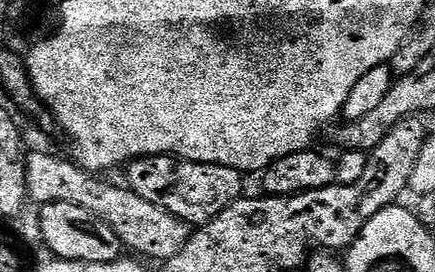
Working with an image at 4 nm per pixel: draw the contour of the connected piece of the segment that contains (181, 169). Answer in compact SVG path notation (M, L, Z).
M153 154L147 158L135 158L125 167L125 185L136 196L148 200L148 204L156 204L191 227L205 226L224 208L228 208L237 198L243 197L243 171L228 168L220 164L204 164L193 162L187 158L176 158L172 154Z

